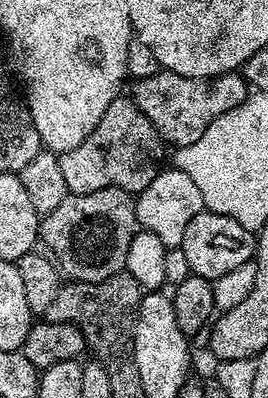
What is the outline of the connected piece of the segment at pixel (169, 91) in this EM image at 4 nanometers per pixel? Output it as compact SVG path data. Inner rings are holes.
M160 69L153 76L138 79L134 85L133 97L137 108L149 116L160 139L167 144L172 142L175 148L201 140L205 128L209 128L217 116L225 116L225 112L237 108L237 104L245 101L249 93L249 83L239 72L222 74L216 78L190 78Z

